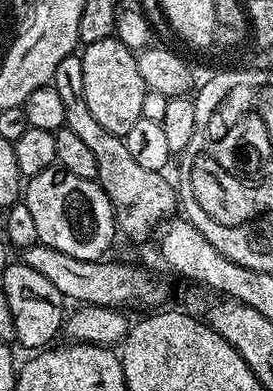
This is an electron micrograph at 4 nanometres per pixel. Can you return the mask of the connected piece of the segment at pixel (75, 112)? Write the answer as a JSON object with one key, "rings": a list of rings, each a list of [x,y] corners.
{"rings":[[[82,54],[65,57],[65,61],[57,65],[53,85],[65,105],[65,126],[73,129],[73,133],[77,133],[77,137],[81,137],[81,141],[85,141],[87,148],[93,152],[99,174],[97,182],[111,198],[118,230],[122,234],[124,231],[131,239],[149,238],[151,230],[153,235],[160,224],[176,214],[176,188],[172,184],[170,187],[160,172],[141,169],[141,165],[137,165],[137,160],[129,153],[124,136],[109,133],[109,129],[101,129],[97,117],[89,113],[89,101],[85,101],[85,65]]]}

